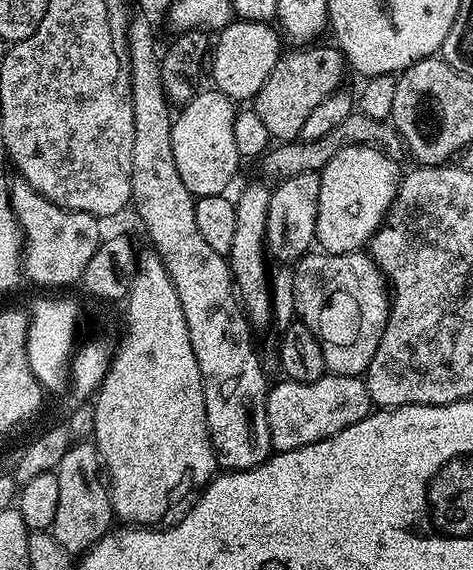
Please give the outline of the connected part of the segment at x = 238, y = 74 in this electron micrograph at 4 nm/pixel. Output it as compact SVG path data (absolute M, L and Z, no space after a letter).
M237 19L220 29L210 52L215 91L226 94L234 102L251 101L258 90L262 90L266 78L270 78L270 70L274 70L282 55L280 44L282 45L281 33L268 22Z

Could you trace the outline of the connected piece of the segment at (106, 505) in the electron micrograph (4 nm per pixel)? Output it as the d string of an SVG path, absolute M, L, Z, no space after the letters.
M73 443L55 473L58 478L58 510L50 531L68 552L83 554L100 541L114 524L112 498L102 479L102 461L95 443Z

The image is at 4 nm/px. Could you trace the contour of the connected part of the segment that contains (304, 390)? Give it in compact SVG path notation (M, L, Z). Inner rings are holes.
M326 374L322 378L318 378L318 382L298 382L287 378L280 378L277 384L273 383L268 390L268 396L264 400L266 406L266 422L270 426L270 442L276 452L289 452L290 450L298 450L302 446L310 446L314 442L322 442L326 438L330 438L334 434L338 434L342 430L346 430L346 426L354 426L354 422L362 422L362 418L366 418L373 411L374 405L370 394L368 393L367 383L359 376L334 376Z

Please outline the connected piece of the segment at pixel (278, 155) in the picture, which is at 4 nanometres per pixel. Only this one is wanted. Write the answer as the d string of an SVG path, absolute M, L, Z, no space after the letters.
M354 110L346 118L342 118L342 122L338 122L338 126L333 126L329 132L322 134L322 138L300 140L299 142L280 142L269 147L262 160L264 172L272 179L272 182L282 181L287 176L303 172L319 173L326 166L326 162L330 162L330 158L334 158L334 154L338 154L338 150L346 150L350 146L362 146L363 144L368 148L377 148L379 152L384 152L397 162L403 161L403 156L406 156L406 145L396 133L394 125L388 120L366 118L366 114Z

